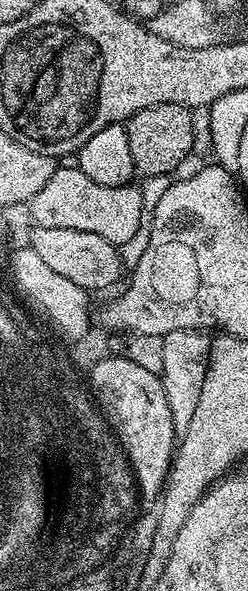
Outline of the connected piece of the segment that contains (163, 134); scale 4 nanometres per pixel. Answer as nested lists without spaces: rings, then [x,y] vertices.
[[[162,103],[146,107],[128,118],[126,128],[130,139],[130,156],[134,158],[134,167],[141,178],[168,177],[184,160],[192,157],[194,130],[191,109],[185,105]]]

